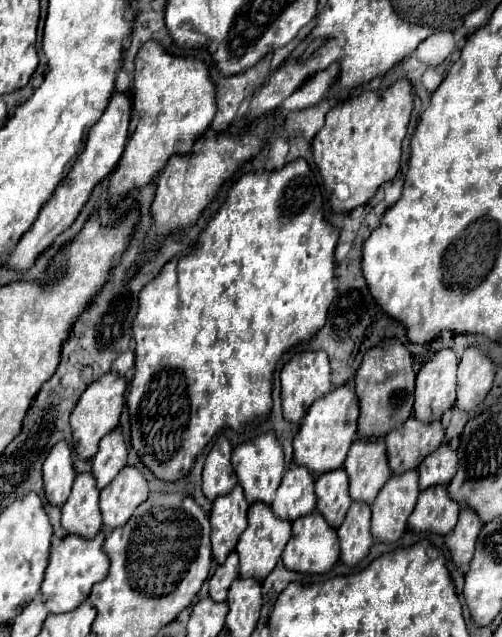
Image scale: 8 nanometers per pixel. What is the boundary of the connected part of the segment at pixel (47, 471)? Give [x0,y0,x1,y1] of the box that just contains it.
[42,440,76,506]

